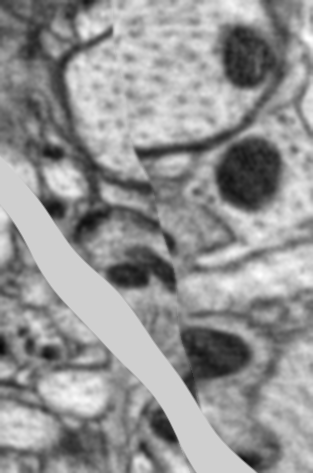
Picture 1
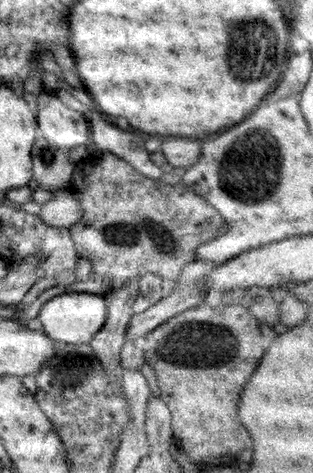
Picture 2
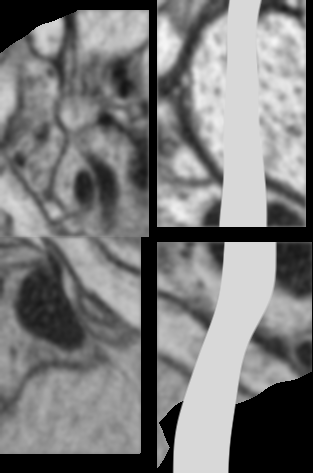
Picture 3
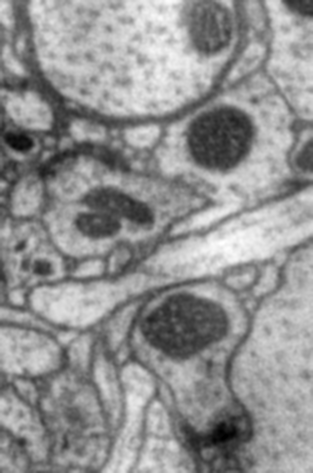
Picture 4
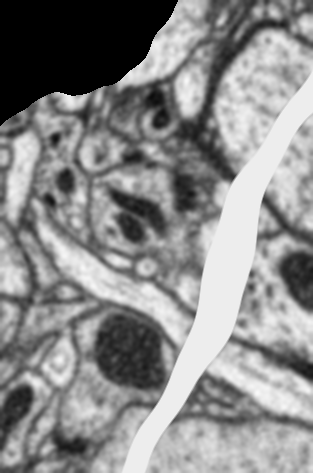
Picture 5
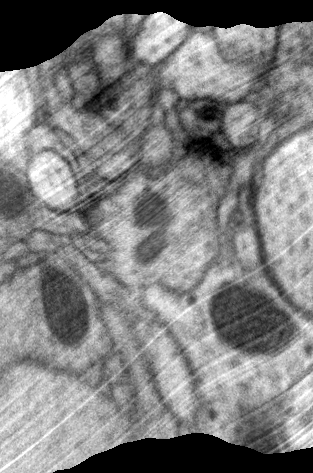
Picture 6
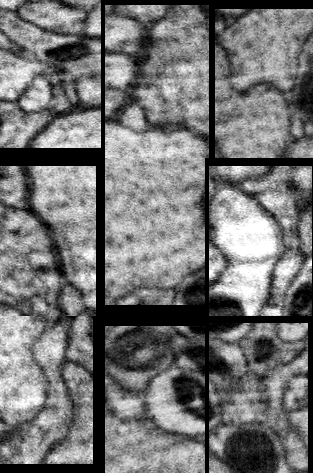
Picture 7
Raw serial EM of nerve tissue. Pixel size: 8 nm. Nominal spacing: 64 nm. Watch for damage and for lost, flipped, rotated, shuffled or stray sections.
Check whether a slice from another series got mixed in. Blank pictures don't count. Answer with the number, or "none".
7

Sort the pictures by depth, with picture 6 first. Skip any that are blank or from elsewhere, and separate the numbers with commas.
6, 2, 1, 4, 3, 5

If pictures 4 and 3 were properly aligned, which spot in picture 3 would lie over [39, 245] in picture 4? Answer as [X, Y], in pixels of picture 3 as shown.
[50, 156]

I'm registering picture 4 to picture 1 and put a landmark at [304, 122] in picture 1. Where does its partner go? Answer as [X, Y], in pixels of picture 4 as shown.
[274, 86]

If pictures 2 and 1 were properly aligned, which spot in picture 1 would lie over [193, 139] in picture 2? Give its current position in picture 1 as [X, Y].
[193, 148]

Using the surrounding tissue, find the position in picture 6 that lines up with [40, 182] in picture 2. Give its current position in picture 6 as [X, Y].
[186, 109]

